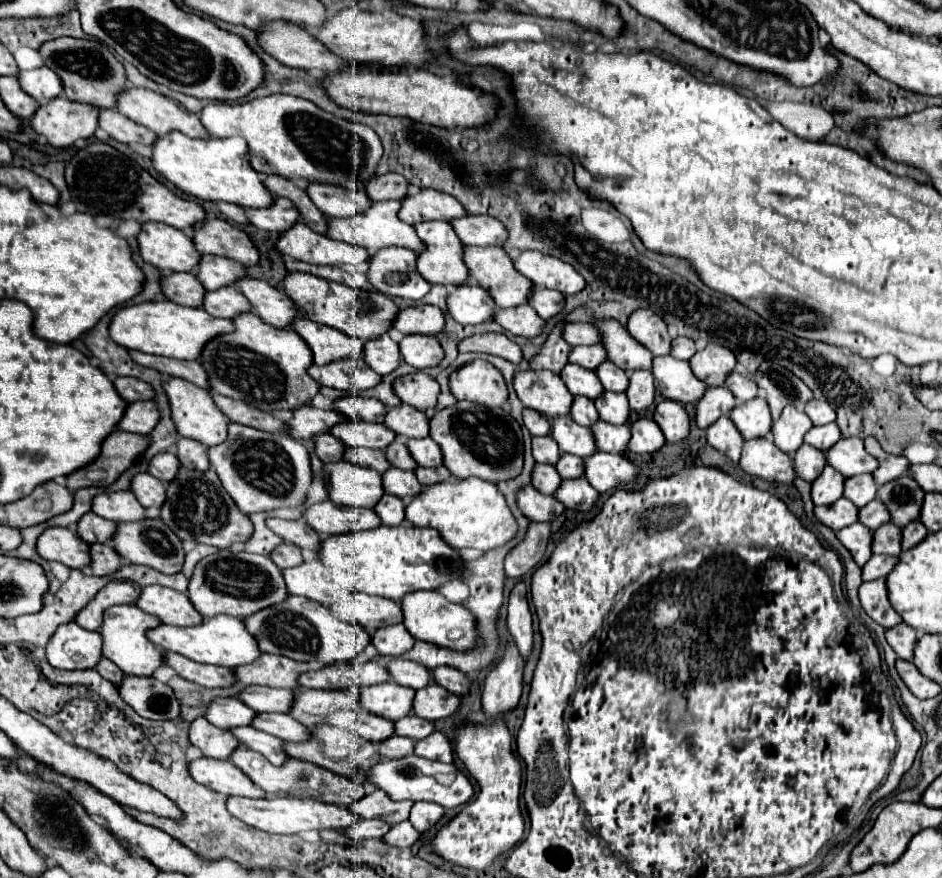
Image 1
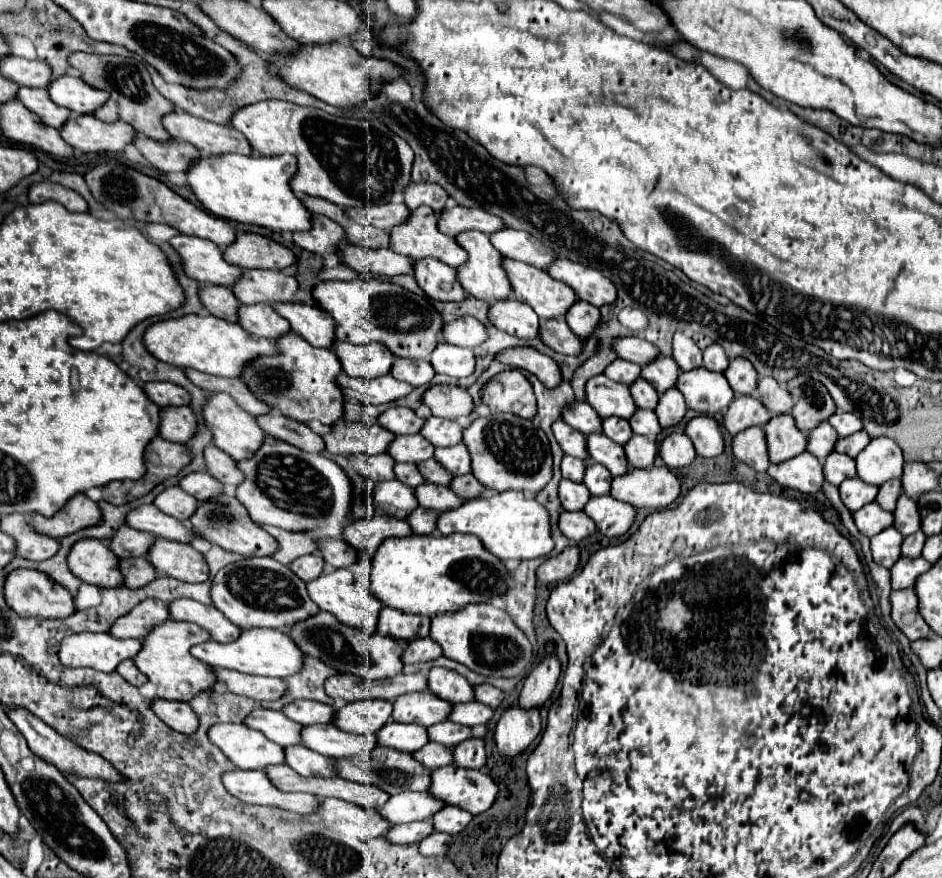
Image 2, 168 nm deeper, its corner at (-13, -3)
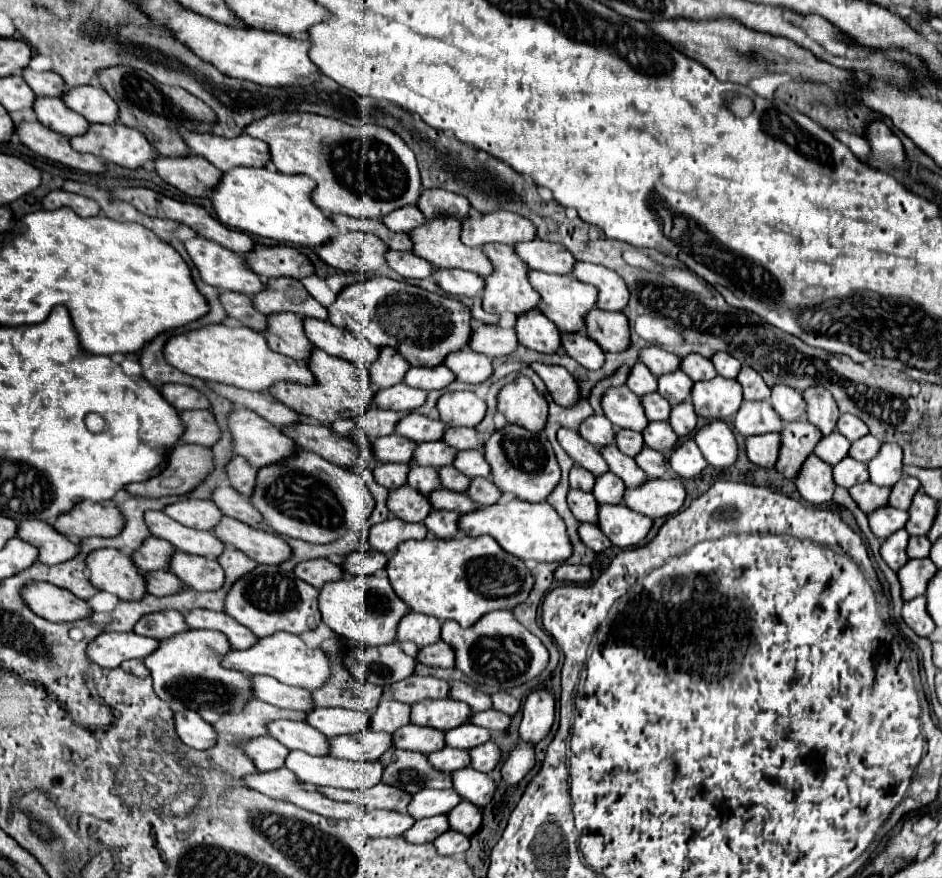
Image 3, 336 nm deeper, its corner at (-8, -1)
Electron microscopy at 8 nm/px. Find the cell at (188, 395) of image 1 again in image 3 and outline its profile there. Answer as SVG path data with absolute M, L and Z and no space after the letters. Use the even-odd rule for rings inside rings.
M235 409L229 415L233 447L253 467L281 463L297 453L297 445L279 427L271 425L249 409Z

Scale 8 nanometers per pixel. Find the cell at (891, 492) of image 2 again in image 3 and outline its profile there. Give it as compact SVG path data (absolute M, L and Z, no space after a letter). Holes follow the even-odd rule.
M903 477L891 491L891 507L897 507L897 509L909 509L911 501L913 501L913 495L919 491L921 483L919 479L915 477Z

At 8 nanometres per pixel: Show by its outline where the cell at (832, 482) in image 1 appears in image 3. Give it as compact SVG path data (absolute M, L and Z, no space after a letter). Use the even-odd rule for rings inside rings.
M861 483L857 487L851 487L849 493L865 513L873 513L889 505L891 487L879 487L875 483Z

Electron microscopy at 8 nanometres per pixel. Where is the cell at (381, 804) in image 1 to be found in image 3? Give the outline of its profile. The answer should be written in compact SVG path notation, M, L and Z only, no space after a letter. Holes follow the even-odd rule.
M421 789L419 793L413 795L411 807L407 807L407 813L415 815L415 819L423 819L423 817L449 813L451 807L457 807L459 803L461 803L461 797L453 789Z

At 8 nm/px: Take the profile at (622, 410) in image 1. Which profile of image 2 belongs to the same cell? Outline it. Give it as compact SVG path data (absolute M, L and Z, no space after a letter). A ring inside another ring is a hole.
M636 409L636 413L630 417L630 425L632 431L638 435L646 435L648 439L656 439L656 435L660 433L660 425L656 421L656 413L650 409Z

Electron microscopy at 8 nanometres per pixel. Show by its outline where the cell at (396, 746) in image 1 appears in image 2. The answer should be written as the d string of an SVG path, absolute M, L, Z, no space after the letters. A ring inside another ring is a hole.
M428 743L422 749L414 751L412 757L422 763L426 769L436 769L440 765L450 765L452 763L452 749L444 747L444 745L436 745L436 743Z

